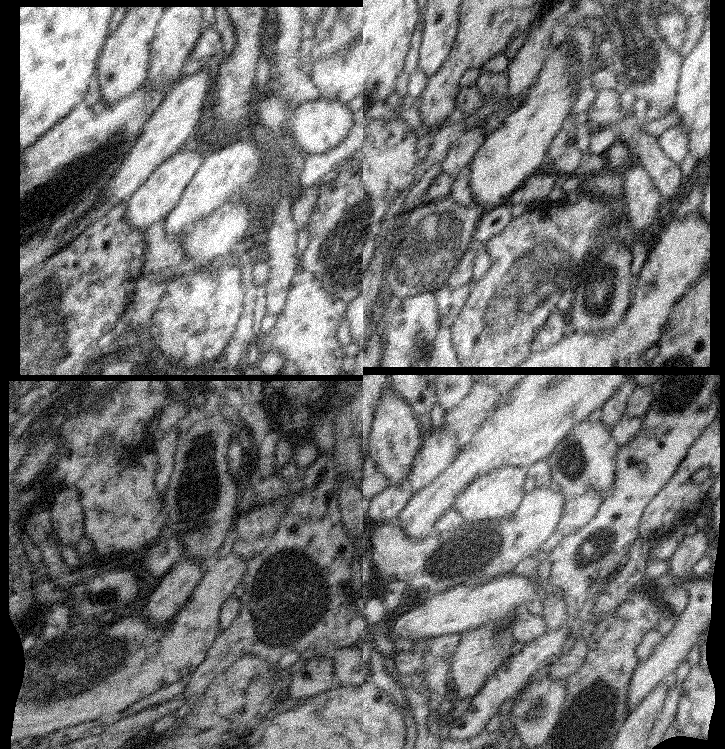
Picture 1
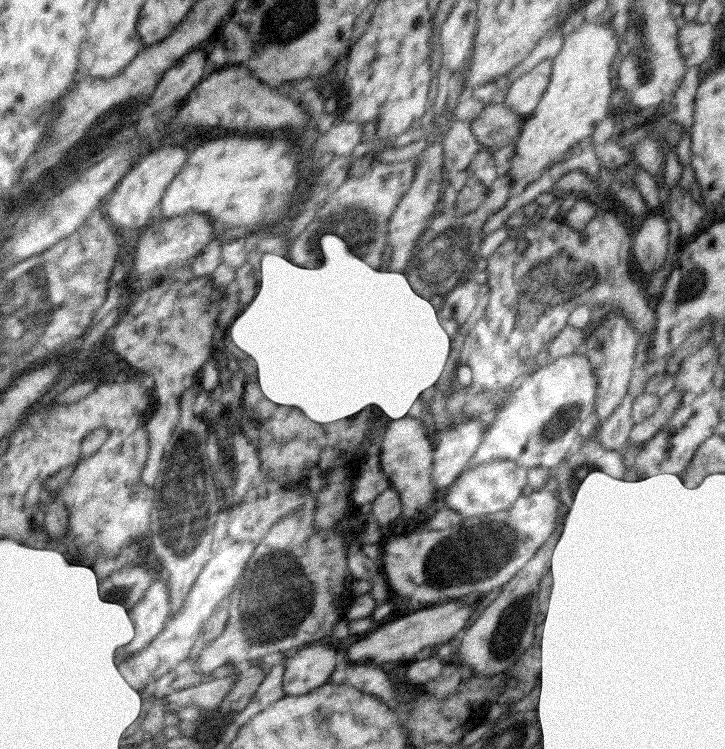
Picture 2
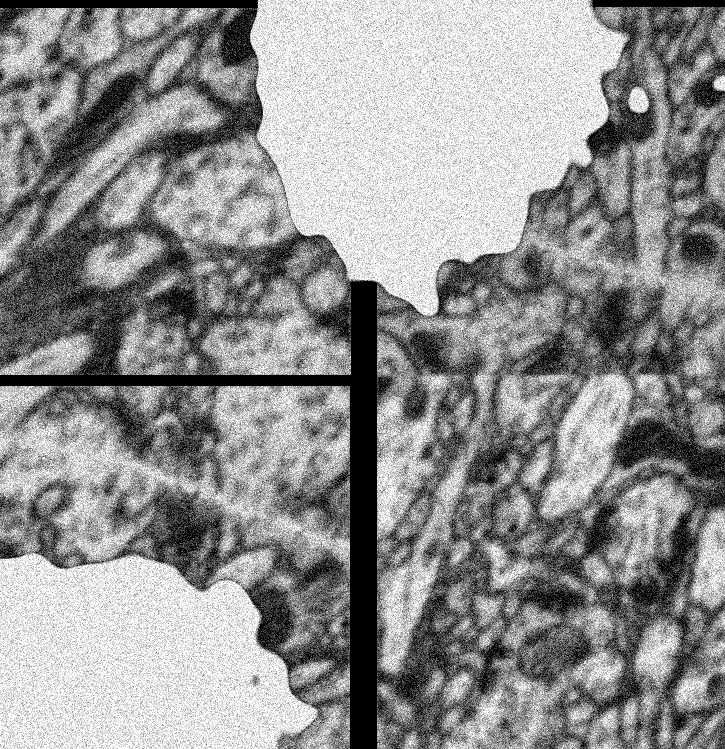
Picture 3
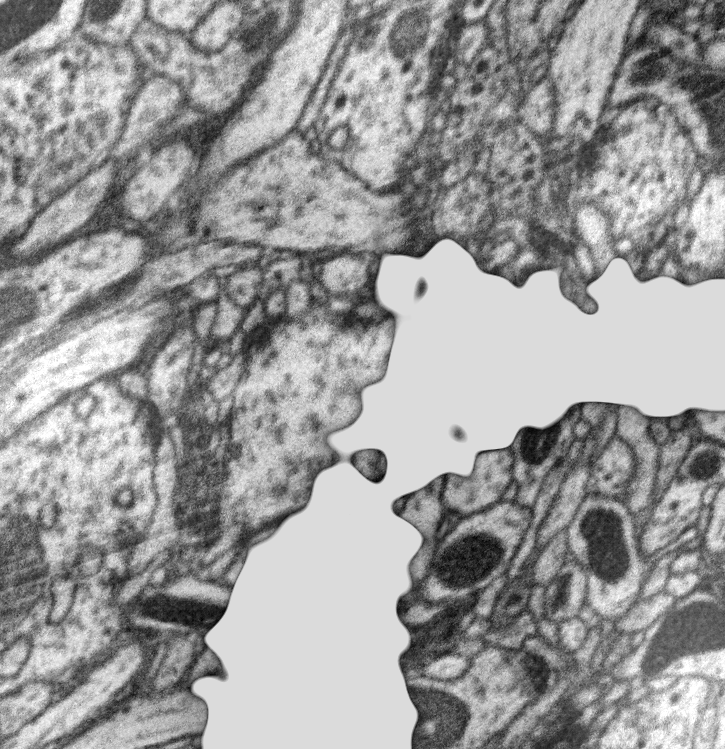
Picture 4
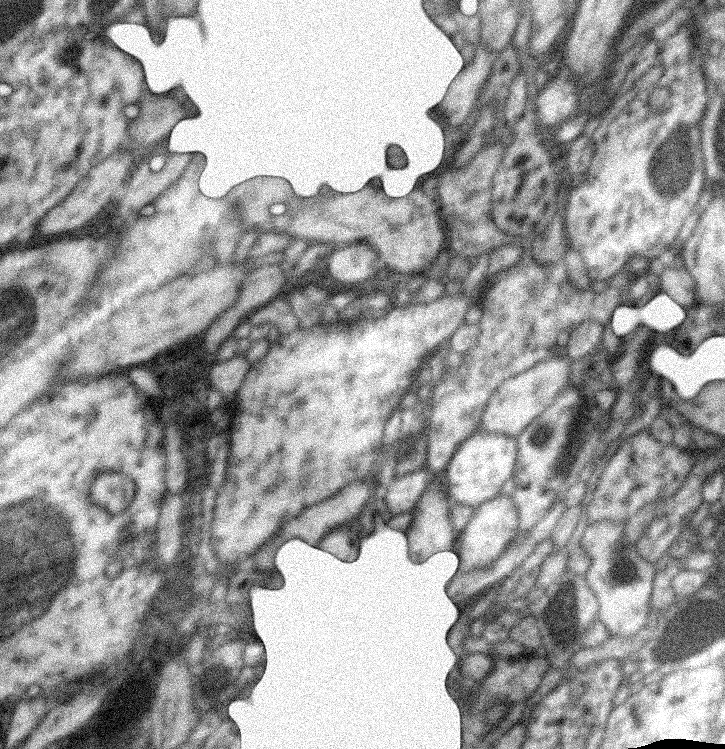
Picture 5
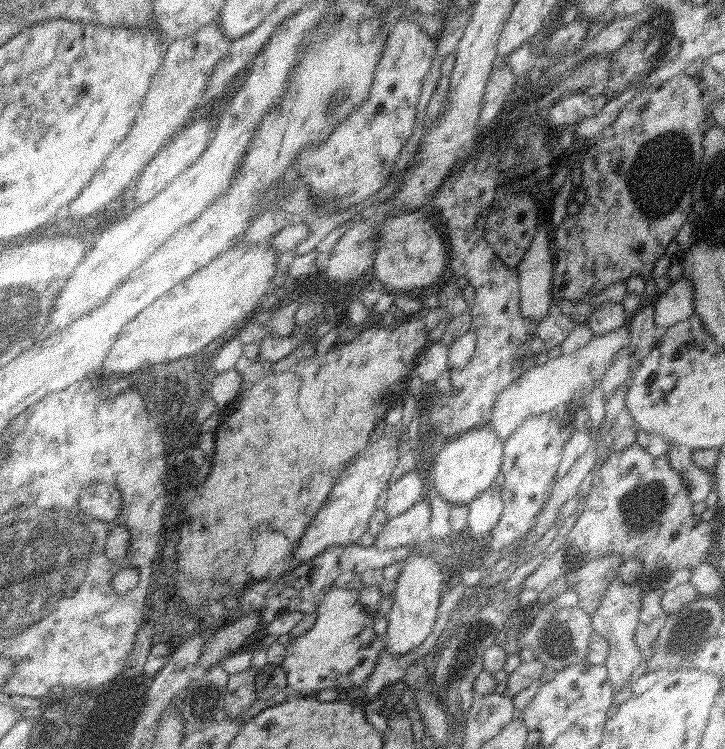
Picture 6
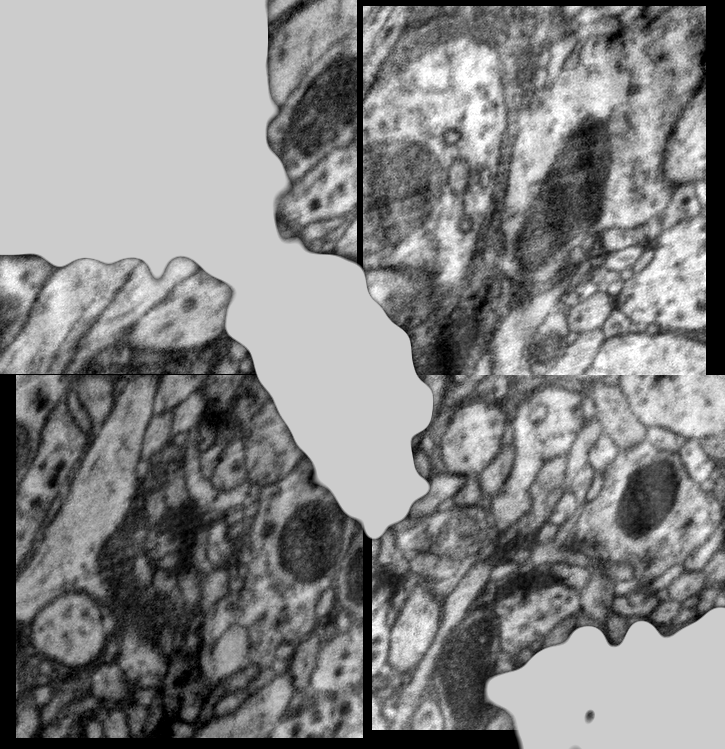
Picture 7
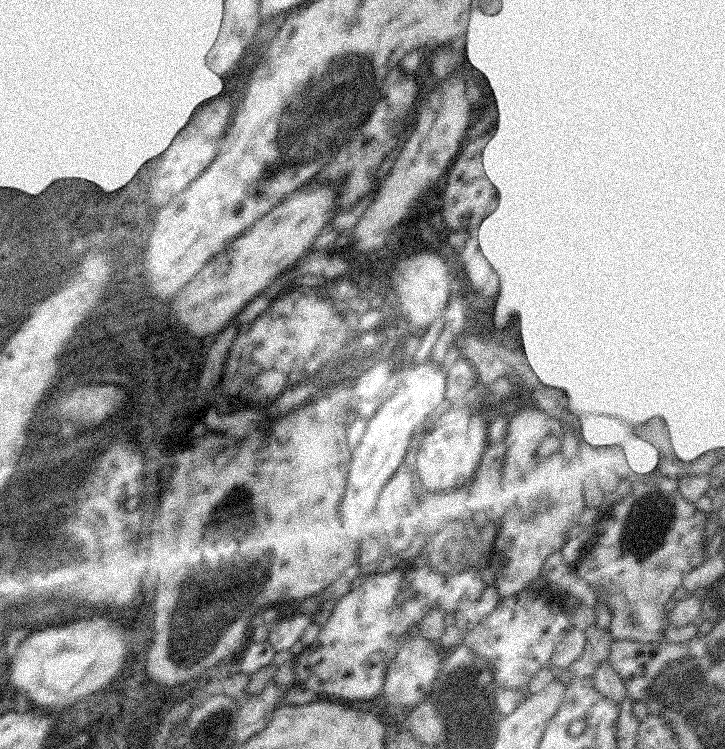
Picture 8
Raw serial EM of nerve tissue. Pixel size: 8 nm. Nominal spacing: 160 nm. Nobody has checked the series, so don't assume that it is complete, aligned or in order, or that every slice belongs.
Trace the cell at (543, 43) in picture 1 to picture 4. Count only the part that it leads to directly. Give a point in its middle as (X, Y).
(536, 113)

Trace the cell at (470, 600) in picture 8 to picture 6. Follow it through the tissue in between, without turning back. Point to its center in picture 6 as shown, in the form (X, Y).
(340, 652)

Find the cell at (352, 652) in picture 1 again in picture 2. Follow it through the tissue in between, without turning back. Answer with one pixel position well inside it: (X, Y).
(430, 720)

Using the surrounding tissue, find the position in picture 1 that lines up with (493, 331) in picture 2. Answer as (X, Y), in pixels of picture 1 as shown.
(478, 323)

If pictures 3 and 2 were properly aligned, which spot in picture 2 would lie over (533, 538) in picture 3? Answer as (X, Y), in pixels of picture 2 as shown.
(529, 168)

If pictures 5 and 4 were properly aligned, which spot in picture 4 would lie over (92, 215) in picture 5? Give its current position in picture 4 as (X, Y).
(100, 209)

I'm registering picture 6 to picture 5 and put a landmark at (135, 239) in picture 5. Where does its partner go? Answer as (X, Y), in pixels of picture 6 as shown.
(142, 232)

